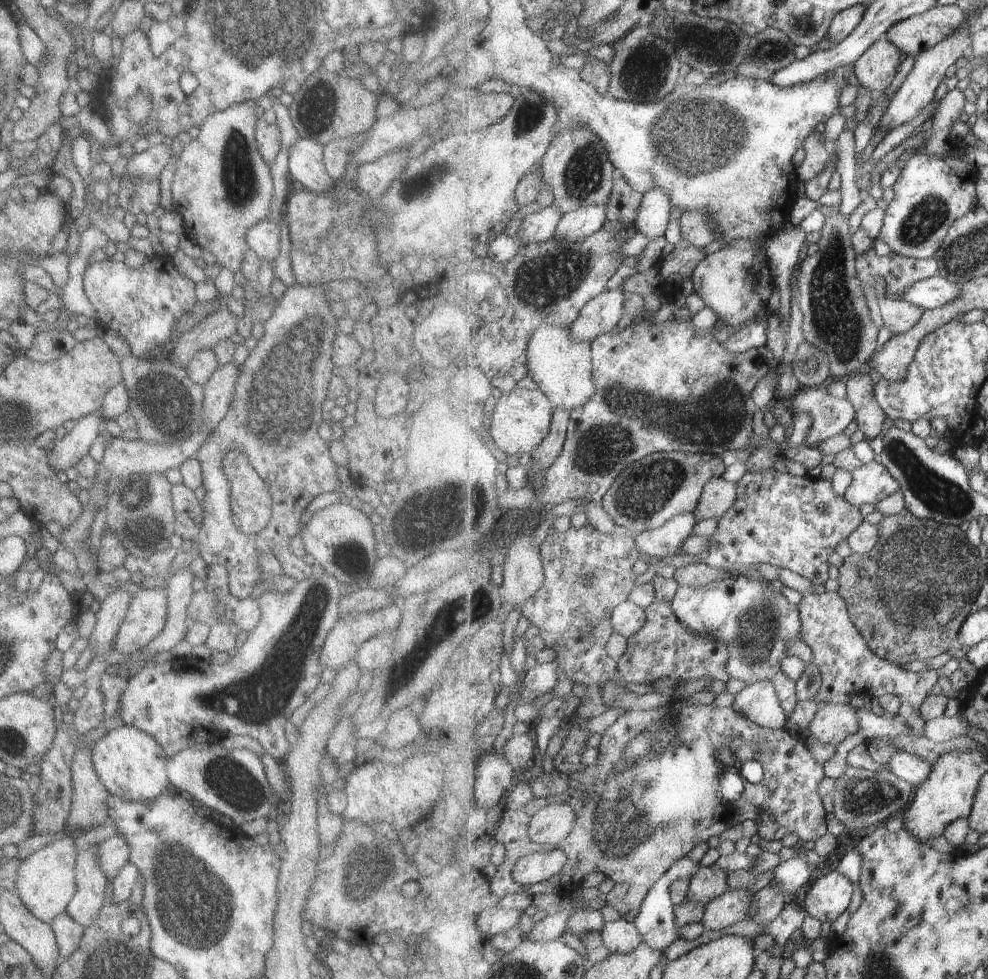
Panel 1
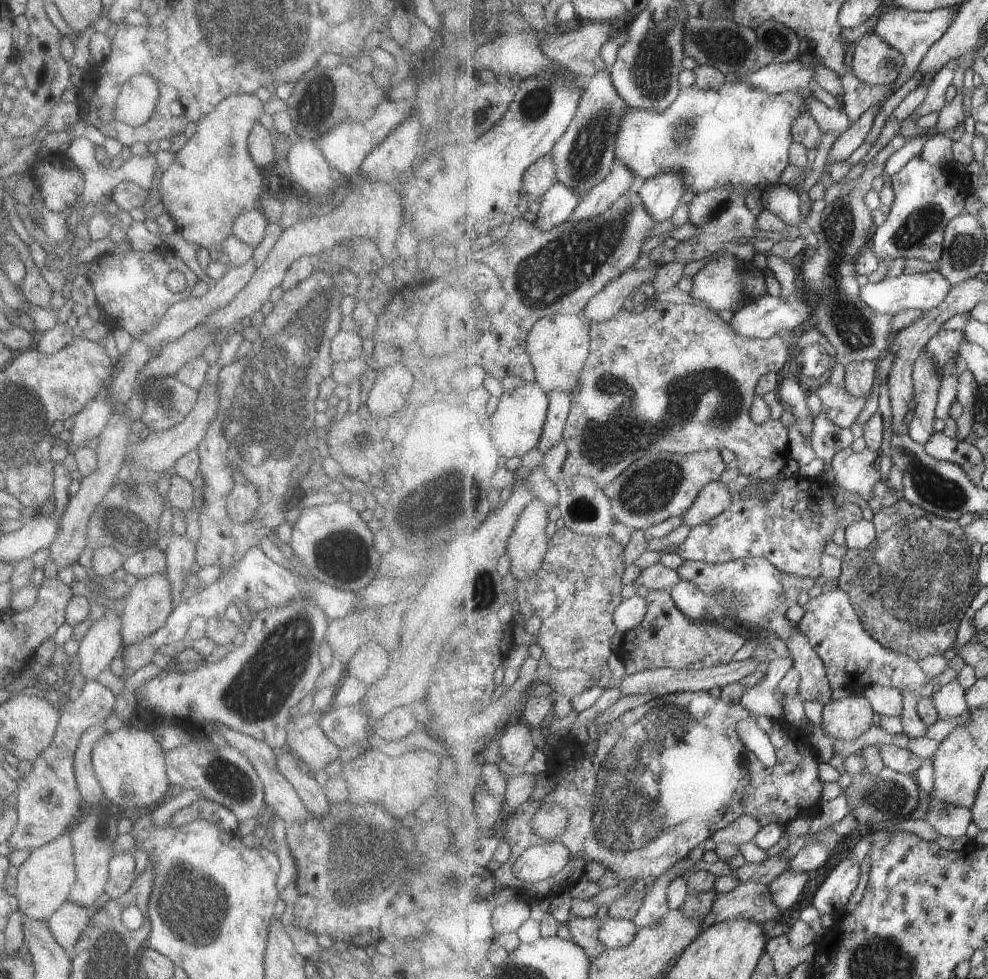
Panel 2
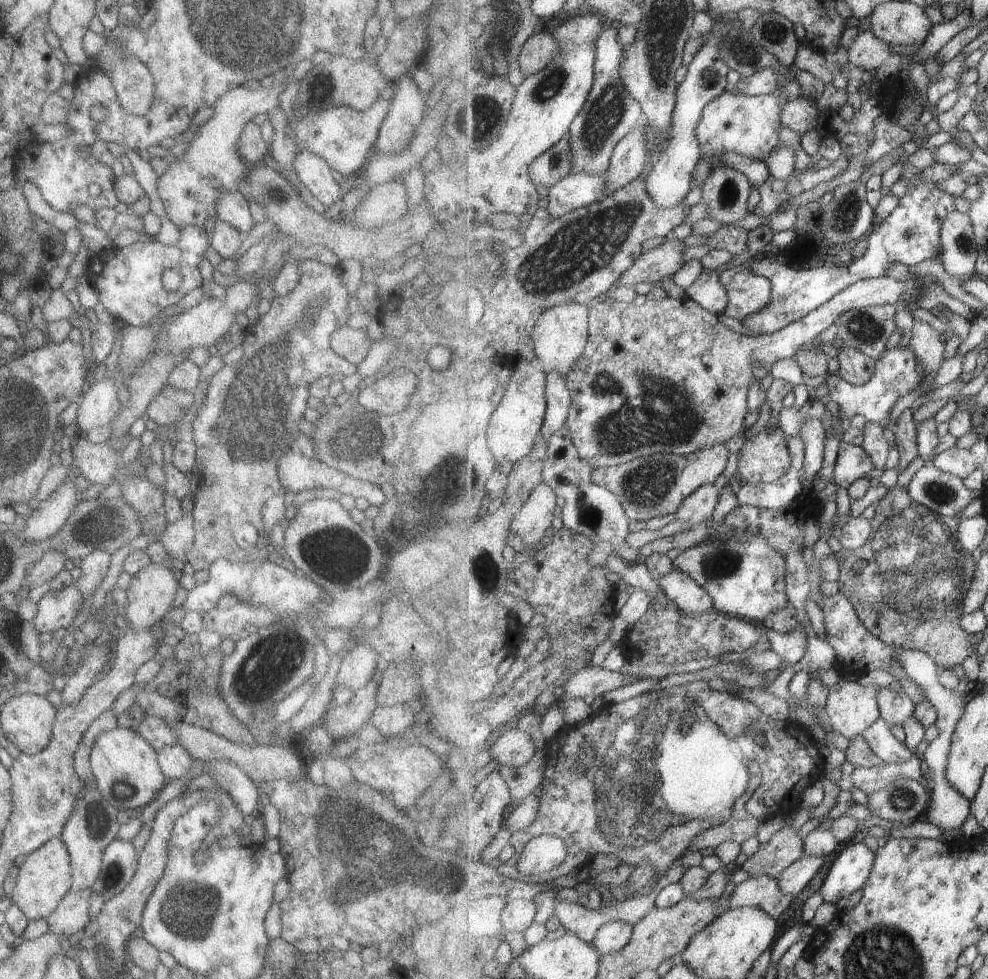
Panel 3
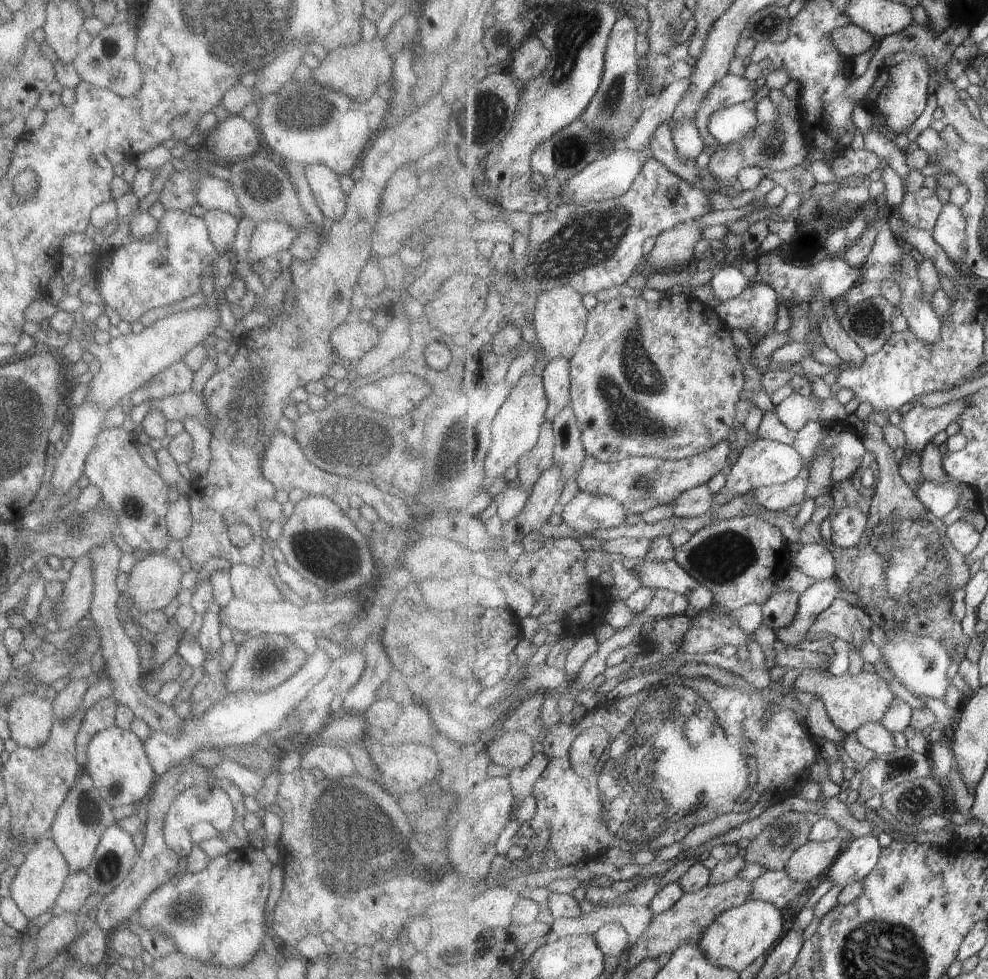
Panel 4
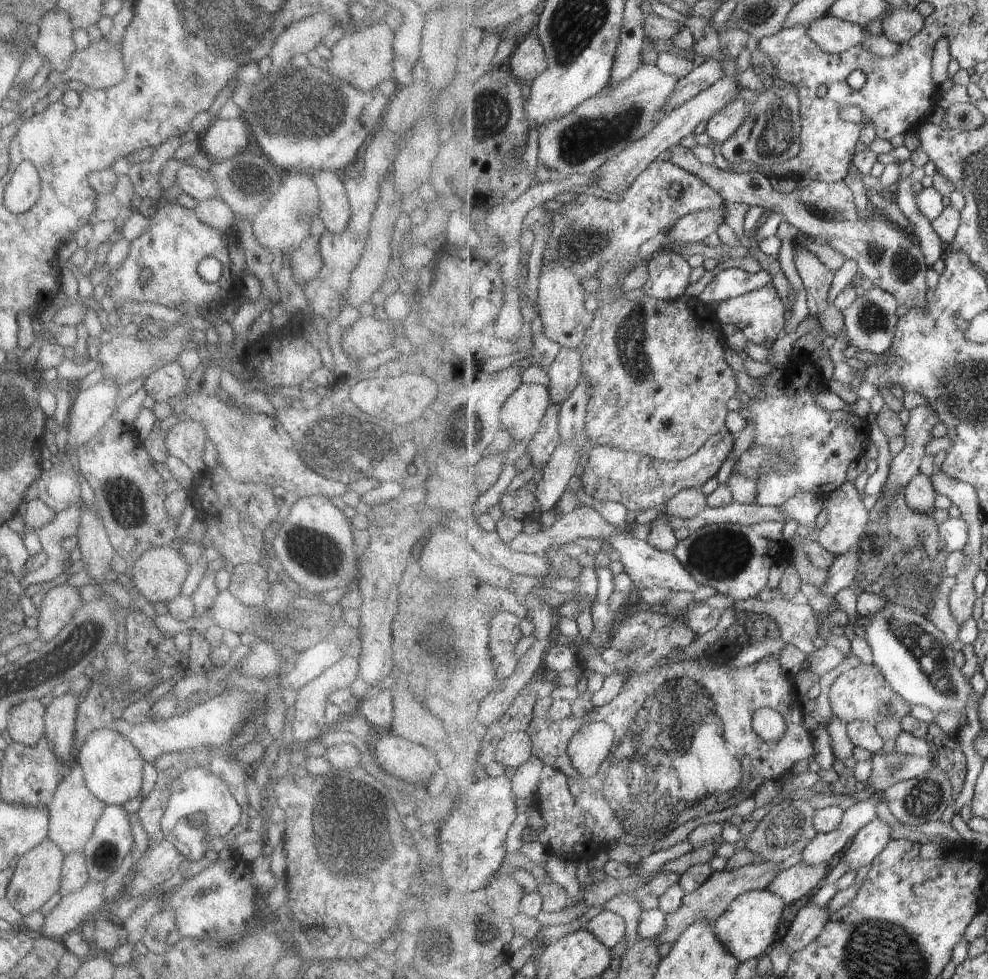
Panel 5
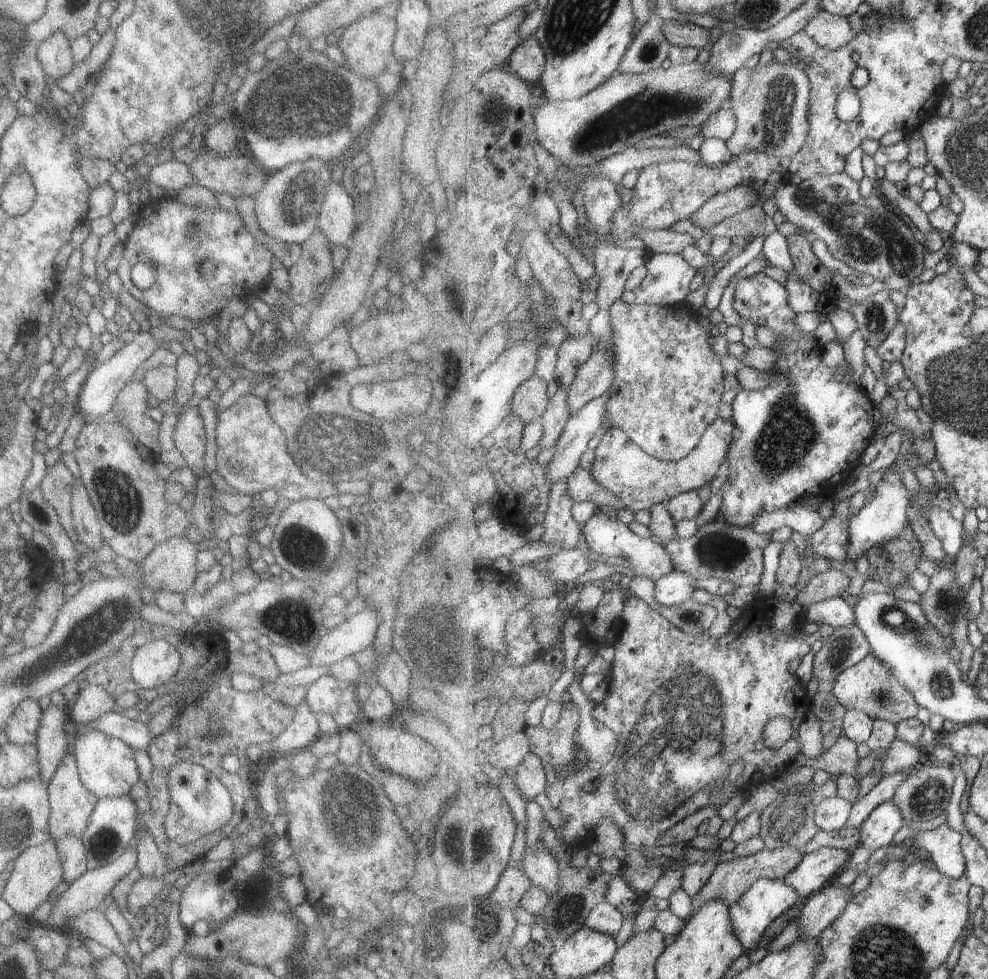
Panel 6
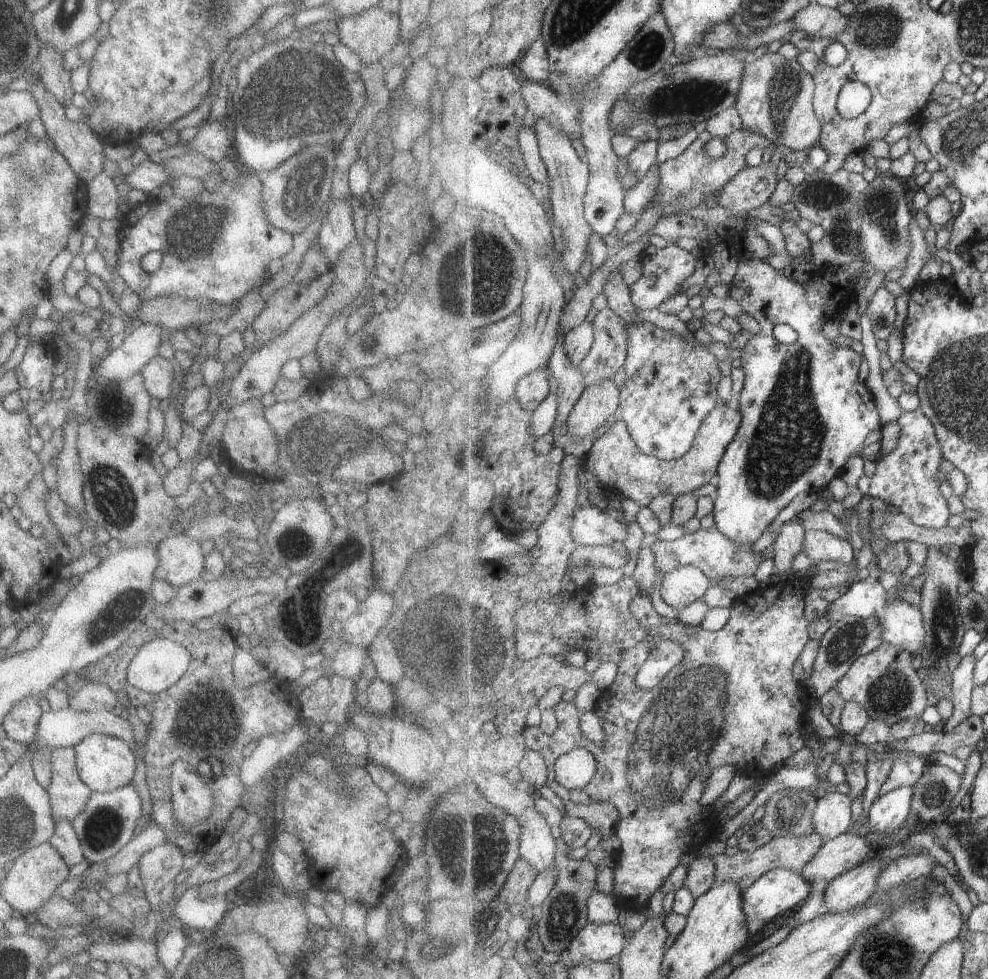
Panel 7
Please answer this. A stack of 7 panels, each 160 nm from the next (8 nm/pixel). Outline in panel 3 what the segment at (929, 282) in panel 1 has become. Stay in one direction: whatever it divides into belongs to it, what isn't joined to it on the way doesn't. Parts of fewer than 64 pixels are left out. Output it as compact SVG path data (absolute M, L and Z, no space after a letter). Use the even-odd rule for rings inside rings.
M911 275L907 280L896 279L889 276L879 277L878 279L860 280L849 286L849 288L842 290L837 296L834 296L829 300L829 302L816 308L813 312L810 312L804 319L791 323L780 331L766 335L749 335L735 332L735 330L723 326L717 314L707 310L704 306L697 304L693 299L676 299L666 296L660 300L650 300L640 306L635 306L632 302L627 303L609 295L603 303L594 303L589 307L590 335L586 344L586 349L575 363L575 366L567 374L566 385L568 386L568 389L572 391L572 405L570 406L566 427L572 434L574 445L577 447L582 459L585 462L588 462L594 469L623 465L633 459L649 458L652 454L657 453L673 453L676 455L689 456L697 451L715 445L727 444L731 438L741 435L747 429L745 426L745 419L750 411L749 406L747 406L747 396L749 396L752 384L756 381L755 376L753 376L753 364L755 364L755 362L759 362L763 367L771 368L778 360L793 359L801 347L804 347L807 343L811 343L824 330L827 330L831 324L835 324L835 321L844 312L851 309L876 307L877 305L895 305L902 301L907 302L907 304L914 303L916 297L919 297L919 294L921 294L923 281L924 279L915 275ZM775 420L745 440L734 473L739 475L741 485L775 482L791 468L793 459L787 437Z

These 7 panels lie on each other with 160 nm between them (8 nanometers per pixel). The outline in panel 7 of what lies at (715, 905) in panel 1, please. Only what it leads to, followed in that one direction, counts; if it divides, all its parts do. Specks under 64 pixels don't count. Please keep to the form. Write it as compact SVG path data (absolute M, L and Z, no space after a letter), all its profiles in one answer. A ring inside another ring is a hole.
M845 832L835 839L827 840L812 862L805 866L803 874L807 882L815 884L819 880L831 883L836 877L865 863L876 853L876 845L869 843L861 835Z

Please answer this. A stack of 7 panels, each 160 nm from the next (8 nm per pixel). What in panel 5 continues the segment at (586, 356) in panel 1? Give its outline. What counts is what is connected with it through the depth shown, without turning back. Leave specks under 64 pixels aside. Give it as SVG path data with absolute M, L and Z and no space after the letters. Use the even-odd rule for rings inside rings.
M552 263L551 268L543 268L541 288L539 288L539 316L545 324L545 336L568 349L577 349L585 338L587 329L594 319L593 312L585 308L587 292L580 278L565 268L561 263Z

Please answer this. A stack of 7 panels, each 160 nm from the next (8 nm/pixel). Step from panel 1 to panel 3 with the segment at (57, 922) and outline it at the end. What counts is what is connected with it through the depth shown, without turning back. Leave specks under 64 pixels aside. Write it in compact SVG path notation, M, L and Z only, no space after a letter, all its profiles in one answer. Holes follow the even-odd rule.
M71 890L59 900L57 907L44 920L31 920L26 924L23 937L33 940L43 934L43 931L53 932L61 938L67 938L85 927L91 920L88 917L88 899L92 890Z

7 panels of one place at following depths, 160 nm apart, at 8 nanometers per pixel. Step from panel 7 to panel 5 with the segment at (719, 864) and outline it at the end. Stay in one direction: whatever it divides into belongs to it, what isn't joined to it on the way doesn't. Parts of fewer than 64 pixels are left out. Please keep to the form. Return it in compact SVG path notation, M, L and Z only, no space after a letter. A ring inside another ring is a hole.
M765 861L757 865L747 865L740 869L715 871L709 880L706 880L698 889L693 892L686 893L683 904L679 910L667 915L667 926L665 930L657 937L660 943L675 944L681 933L689 928L697 921L709 921L714 923L719 920L720 916L729 908L729 905L740 897L743 893L749 891L765 890L772 883L772 880L781 872L777 871L775 864L772 861Z

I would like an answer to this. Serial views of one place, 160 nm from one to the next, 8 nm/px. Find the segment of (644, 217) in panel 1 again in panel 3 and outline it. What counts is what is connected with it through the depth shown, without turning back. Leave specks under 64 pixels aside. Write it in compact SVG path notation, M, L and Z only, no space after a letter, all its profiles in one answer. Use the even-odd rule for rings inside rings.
M715 23L711 34L703 41L702 47L688 65L685 80L678 86L676 92L676 107L674 110L668 149L655 158L651 172L646 176L647 190L656 206L666 209L675 208L684 202L692 191L693 172L701 160L702 148L698 141L696 130L705 107L720 94L730 89L727 84L729 67L724 63L720 44L724 34L731 28L727 23Z

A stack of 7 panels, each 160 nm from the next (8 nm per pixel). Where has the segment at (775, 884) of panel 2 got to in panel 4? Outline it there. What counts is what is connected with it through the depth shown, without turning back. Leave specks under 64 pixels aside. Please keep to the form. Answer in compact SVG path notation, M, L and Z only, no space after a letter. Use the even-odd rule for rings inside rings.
M841 838L829 842L814 842L801 846L789 860L786 872L795 882L812 882L818 880L827 868L836 862L841 854Z

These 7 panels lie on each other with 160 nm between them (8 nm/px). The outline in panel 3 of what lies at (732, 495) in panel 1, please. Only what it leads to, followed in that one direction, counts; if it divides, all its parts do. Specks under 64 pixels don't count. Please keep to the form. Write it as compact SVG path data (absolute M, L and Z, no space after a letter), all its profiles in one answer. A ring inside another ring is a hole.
M713 484L701 486L676 512L678 520L681 523L688 522L692 527L711 521L713 512L719 504L719 498L721 498L721 491Z

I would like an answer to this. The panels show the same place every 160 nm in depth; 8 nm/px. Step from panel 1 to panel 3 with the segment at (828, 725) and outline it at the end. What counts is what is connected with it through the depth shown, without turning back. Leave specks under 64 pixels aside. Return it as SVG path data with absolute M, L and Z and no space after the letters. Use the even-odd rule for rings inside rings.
M864 679L839 682L830 687L824 711L831 729L848 740L863 735L880 716L878 694L881 690Z

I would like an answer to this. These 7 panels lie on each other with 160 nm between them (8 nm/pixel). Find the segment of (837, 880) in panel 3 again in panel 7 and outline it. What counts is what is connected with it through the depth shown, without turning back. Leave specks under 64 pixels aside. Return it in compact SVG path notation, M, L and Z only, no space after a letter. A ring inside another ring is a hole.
M903 786L891 790L885 796L881 796L869 810L869 826L877 833L893 833L900 830L901 824L907 822L912 813L913 786Z

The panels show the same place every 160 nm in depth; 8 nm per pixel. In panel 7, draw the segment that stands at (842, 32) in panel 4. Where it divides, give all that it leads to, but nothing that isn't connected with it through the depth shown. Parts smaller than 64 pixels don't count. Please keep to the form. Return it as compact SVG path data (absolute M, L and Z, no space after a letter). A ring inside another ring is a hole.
M810 3L807 8L799 10L795 18L795 31L803 31L822 38L837 38L837 34L845 32L849 26L849 17L844 16L839 10Z

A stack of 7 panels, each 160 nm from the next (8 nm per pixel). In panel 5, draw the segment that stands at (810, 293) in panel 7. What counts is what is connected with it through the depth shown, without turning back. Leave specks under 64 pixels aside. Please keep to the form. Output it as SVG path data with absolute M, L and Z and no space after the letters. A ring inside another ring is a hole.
M771 284L726 300L722 307L715 308L714 312L718 314L717 318L722 323L734 324L739 328L747 340L762 347L770 348L786 327L788 320L785 318L785 312L787 312L787 309L789 308L779 298L775 286ZM809 362L804 368L791 372L789 387L782 396L751 399L747 406L741 405L739 414L747 422L756 424L753 445L769 447L784 457L792 458L789 473L772 471L760 476L757 480L757 504L780 507L799 493L813 493L821 498L830 496L847 482L849 466L861 458L870 440L871 428L864 418L849 411L833 412L817 406L815 395L827 389L826 382L817 366Z

